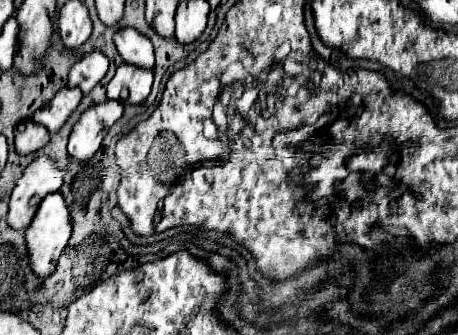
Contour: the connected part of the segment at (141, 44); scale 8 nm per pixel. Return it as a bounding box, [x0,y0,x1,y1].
[113,27,155,69]

